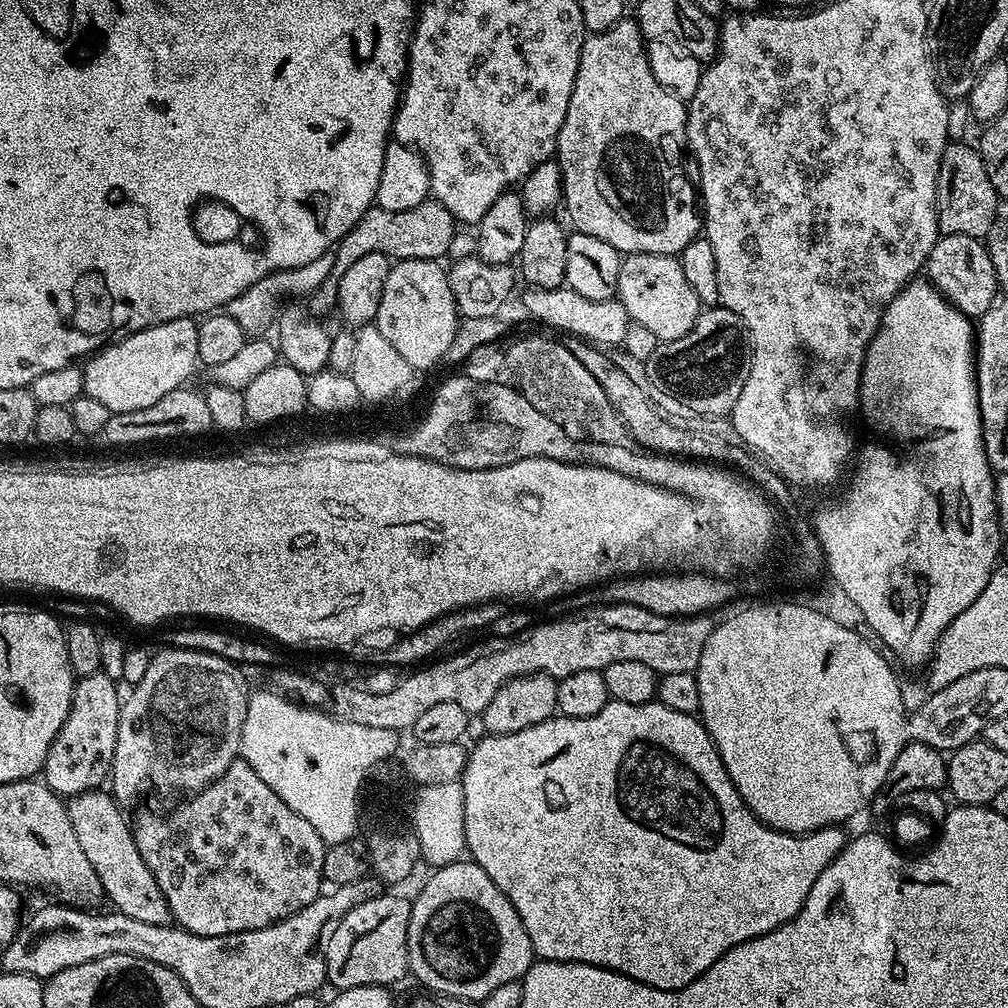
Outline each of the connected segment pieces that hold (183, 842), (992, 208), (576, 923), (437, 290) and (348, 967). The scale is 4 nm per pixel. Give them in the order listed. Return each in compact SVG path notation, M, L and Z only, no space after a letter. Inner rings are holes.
M237 758L228 767L226 774L222 774L213 784L208 784L200 792L189 795L185 800L188 801L178 805L169 816L140 816L136 824L134 820L138 852L143 862L146 862L146 866L149 867L155 881L158 882L158 887L165 895L172 912L172 920L179 927L203 936L229 936L235 932L258 930L279 920L290 918L290 914L310 906L310 902L314 902L314 898L320 895L324 880L324 850L326 847L324 840L318 838L318 830L314 830L314 826L310 826L306 818L294 814L294 810L290 810L290 806L286 806L286 802L282 802L282 798L278 798L278 794L274 794L274 790L270 790L270 786L266 786L262 778L258 778L258 774L254 774L254 770L243 758Z
M949 142L942 154L942 162L938 170L936 183L936 221L943 235L966 234L977 238L987 237L990 222L994 222L998 197L994 186L990 186L990 174L986 174L986 166L982 162L979 151L967 142Z
M609 699L608 704L602 706L602 710L598 710L598 714L594 714L590 718L570 718L557 714L550 720L543 720L526 730L518 730L514 734L502 734L501 736L484 734L481 737L481 740L473 748L470 748L468 761L464 767L464 775L459 779L462 786L464 809L466 810L466 842L464 847L471 860L478 866L482 866L482 870L486 870L486 874L490 874L490 882L494 882L494 886L498 886L498 890L502 890L502 894L506 894L506 898L510 898L510 906L514 906L514 910L518 910L518 918L522 918L522 926L526 926L526 934L530 934L533 953L541 960L578 962L579 964L589 964L599 968L609 968L612 972L626 974L646 986L654 986L663 992L677 992L680 988L686 988L693 984L706 969L714 966L714 962L718 962L718 958L722 958L722 954L726 954L726 950L730 950L747 940L758 938L767 932L772 932L778 926L793 920L798 914L798 910L802 910L802 906L806 902L806 894L810 894L810 886L814 886L814 882L818 882L818 874L822 874L822 870L826 870L826 866L830 866L832 859L844 849L846 843L846 835L844 836L843 832L845 829L840 826L819 828L817 832L797 834L794 832L777 832L769 824L763 824L749 810L746 802L742 802L730 774L726 774L726 766L718 754L716 744L704 728L703 720L693 714L682 714L678 710L670 710L670 706L659 702L631 704L630 702L618 702Z
M403 258L395 261L388 270L386 284L383 286L382 298L379 299L378 314L374 325L413 367L419 362L440 356L448 349L456 336L460 315L456 309L453 291L450 290L447 269L437 259Z
M382 894L378 898L370 898L370 902L362 902L362 906L354 906L342 918L342 922L338 922L338 926L334 930L334 934L328 939L328 948L324 951L326 958L326 970L328 971L326 980L329 985L333 984L333 989L343 990L345 988L357 988L358 986L370 986L378 984L381 986L393 986L399 982L403 976L409 975L408 971L408 927L410 926L410 914L412 913L412 900L404 896L388 896Z

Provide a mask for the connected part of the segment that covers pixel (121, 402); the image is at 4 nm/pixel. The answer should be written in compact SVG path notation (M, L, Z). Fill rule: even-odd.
M190 316L167 320L142 332L133 332L95 353L87 361L89 364L83 365L84 396L97 400L109 413L146 410L146 406L154 406L170 390L187 385L199 359L197 321Z

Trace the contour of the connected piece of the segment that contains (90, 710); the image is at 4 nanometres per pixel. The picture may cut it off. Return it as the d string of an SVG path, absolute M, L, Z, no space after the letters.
M101 671L77 679L70 714L66 722L62 722L62 730L58 730L42 769L44 783L50 790L54 790L57 796L78 796L83 792L99 789L103 785L103 780L105 783L109 779L114 746L118 742L118 722L122 703L122 692L120 696L116 688L119 688L117 681L110 679Z

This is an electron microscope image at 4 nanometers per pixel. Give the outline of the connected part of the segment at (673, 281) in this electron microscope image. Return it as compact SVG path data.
M634 252L625 255L620 261L616 296L627 310L629 321L646 326L660 342L682 338L702 311L698 294L694 294L690 282L686 282L686 274L682 274L679 259L666 254Z

